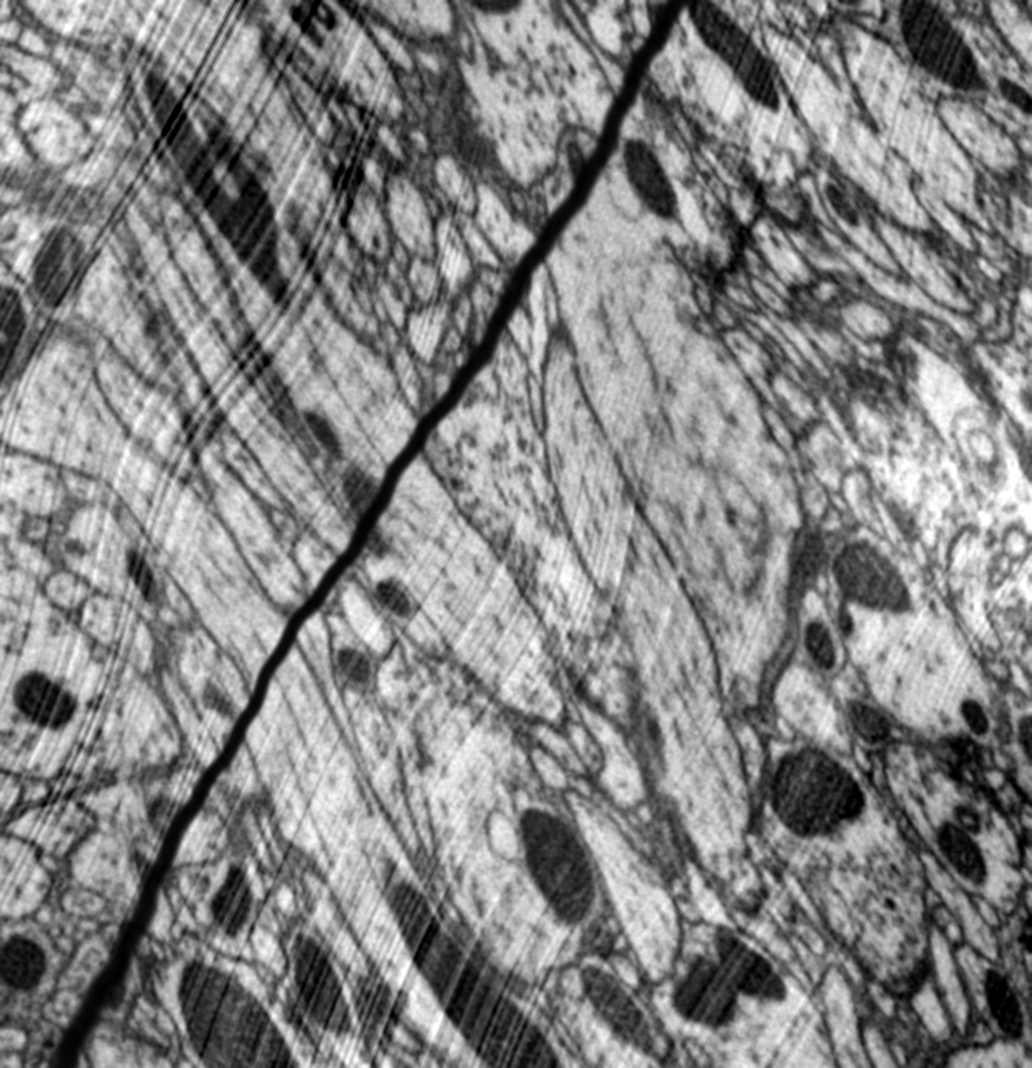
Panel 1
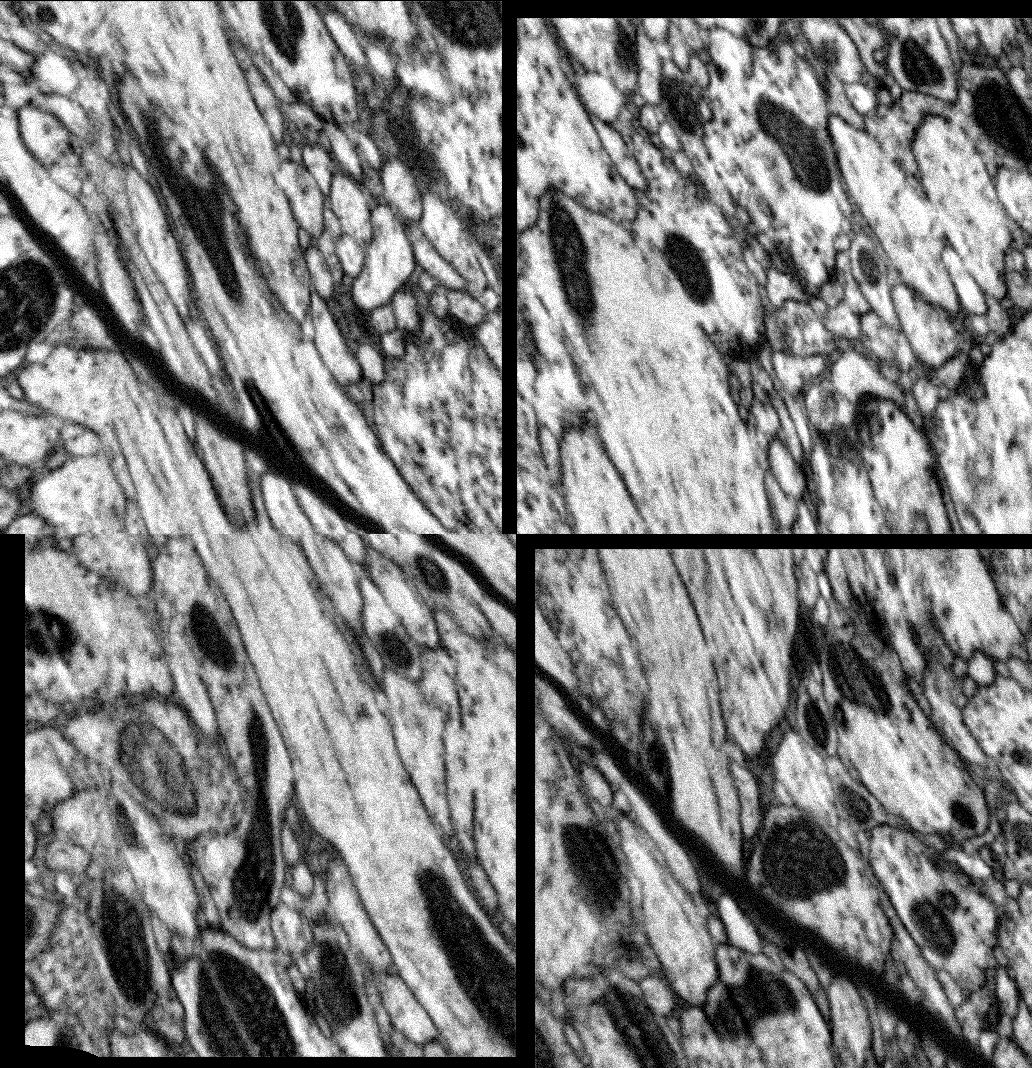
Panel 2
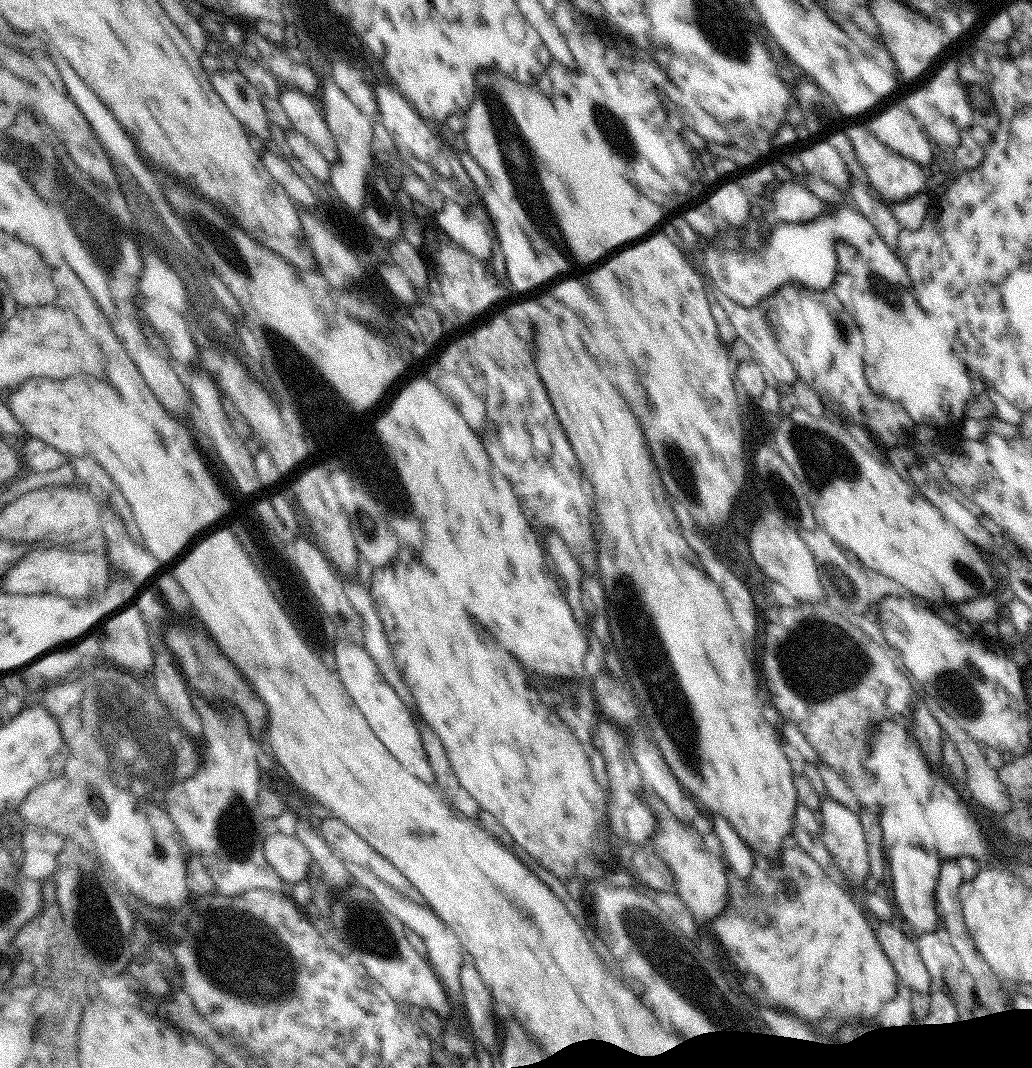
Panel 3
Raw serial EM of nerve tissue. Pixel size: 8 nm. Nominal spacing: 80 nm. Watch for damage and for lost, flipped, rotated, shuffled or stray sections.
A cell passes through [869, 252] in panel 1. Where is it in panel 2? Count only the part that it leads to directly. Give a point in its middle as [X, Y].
[867, 266]

